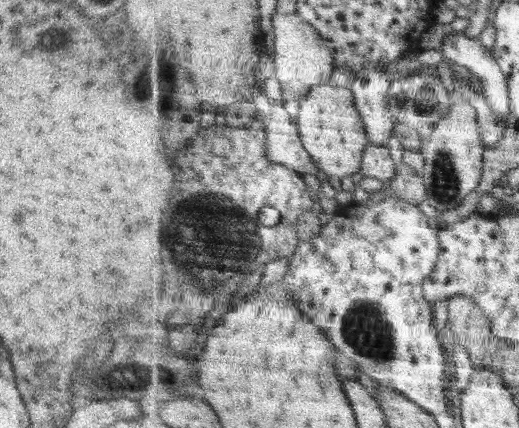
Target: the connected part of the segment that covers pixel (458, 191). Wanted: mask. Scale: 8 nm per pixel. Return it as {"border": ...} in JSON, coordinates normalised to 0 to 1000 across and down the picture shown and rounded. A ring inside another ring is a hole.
{"border":[[[894,227],[871,250],[861,278],[842,287],[817,334],[819,428],[825,437],[823,472],[838,484],[846,500],[882,484],[925,432],[933,411],[933,360],[938,339],[929,318],[931,304],[923,287],[919,252],[904,227]]]}

